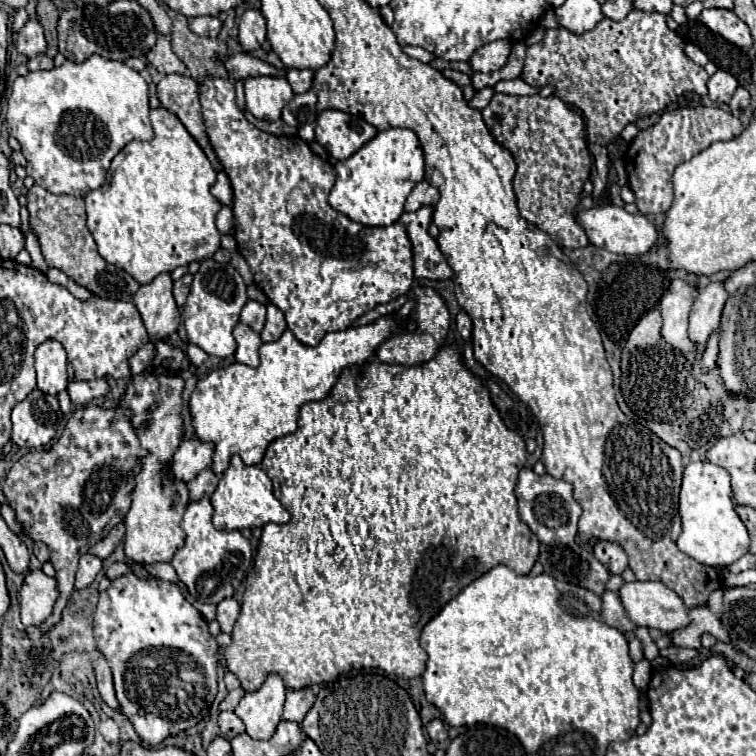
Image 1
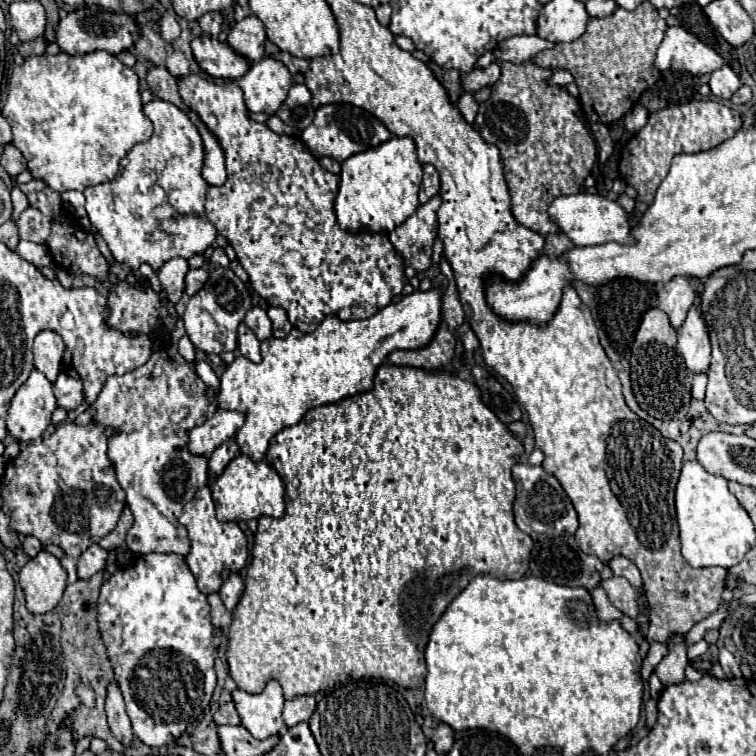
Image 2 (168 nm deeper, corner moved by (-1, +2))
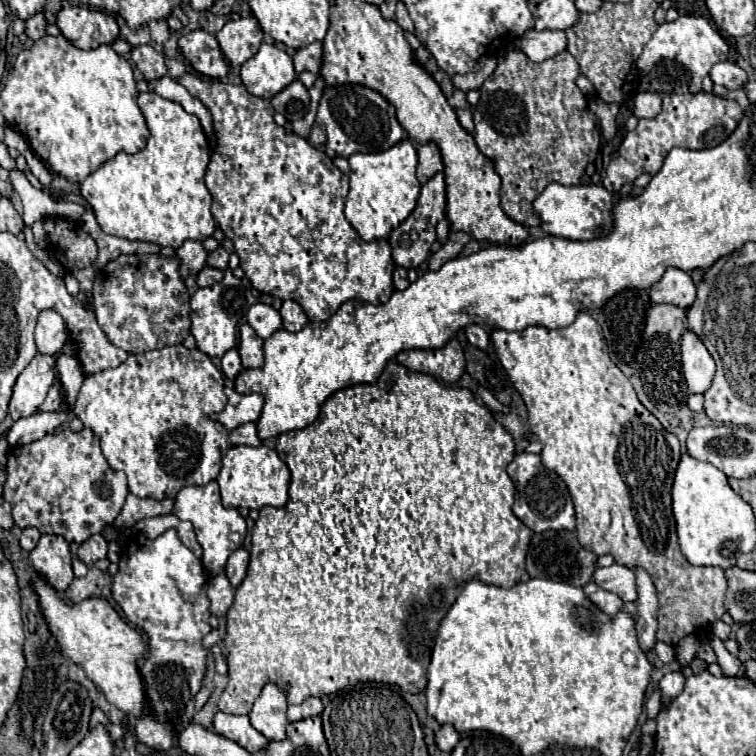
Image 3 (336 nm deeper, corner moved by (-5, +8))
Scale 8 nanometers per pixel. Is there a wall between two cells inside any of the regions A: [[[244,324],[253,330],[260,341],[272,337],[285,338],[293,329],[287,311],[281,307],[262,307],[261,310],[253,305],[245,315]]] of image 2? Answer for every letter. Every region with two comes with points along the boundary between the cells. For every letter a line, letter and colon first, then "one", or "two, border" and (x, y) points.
A: two, border (266, 308), (265, 311), (271, 322), (272, 336)

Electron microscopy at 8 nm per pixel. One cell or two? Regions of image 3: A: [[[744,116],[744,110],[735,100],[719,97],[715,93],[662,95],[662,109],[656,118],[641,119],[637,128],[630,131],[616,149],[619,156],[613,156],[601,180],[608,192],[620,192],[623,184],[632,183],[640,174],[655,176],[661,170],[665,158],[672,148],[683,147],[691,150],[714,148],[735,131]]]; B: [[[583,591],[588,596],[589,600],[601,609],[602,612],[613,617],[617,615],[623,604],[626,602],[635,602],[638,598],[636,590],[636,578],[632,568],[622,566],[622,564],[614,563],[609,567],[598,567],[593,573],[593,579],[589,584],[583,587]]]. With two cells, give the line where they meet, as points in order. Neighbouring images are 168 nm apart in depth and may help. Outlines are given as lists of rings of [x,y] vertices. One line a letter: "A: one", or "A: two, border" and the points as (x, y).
A: one
B: two, border (592, 581), (608, 591), (613, 591), (624, 602)

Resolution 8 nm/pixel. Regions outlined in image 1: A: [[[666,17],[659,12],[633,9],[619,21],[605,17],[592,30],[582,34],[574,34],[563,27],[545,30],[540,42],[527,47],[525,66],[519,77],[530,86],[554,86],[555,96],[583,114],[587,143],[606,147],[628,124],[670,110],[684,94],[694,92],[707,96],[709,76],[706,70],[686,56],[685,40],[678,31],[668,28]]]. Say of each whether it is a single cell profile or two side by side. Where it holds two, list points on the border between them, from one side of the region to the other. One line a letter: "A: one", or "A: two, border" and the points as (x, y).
A: one

